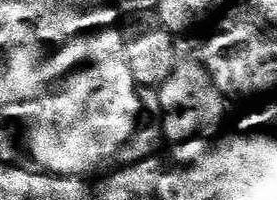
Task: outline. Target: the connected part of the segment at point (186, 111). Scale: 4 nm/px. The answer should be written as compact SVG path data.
M192 62L192 64L179 63L173 74L162 83L162 87L157 89L156 96L158 96L158 104L162 107L163 114L166 115L164 118L161 117L160 120L162 134L171 145L182 144L185 140L193 140L195 138L213 137L219 131L217 128L226 120L228 100L222 95L221 90L215 86L212 77L206 69L198 62Z

